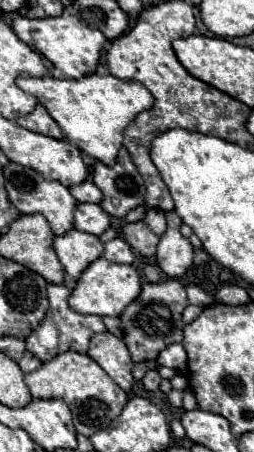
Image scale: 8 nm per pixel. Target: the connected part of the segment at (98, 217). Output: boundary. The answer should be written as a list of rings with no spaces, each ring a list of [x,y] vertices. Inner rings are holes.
[[[78,203],[74,211],[74,227],[84,233],[102,235],[110,227],[110,217],[100,209],[100,205],[92,203]]]

